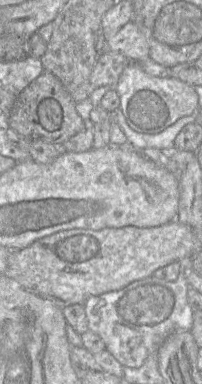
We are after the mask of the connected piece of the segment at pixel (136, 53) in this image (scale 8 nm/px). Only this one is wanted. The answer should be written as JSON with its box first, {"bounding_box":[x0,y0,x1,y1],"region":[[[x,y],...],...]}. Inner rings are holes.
{"bounding_box":[106,21,149,62],"region":[[[129,21],[111,38],[106,38],[107,50],[122,54],[131,62],[149,58],[149,46],[136,24]]]}

